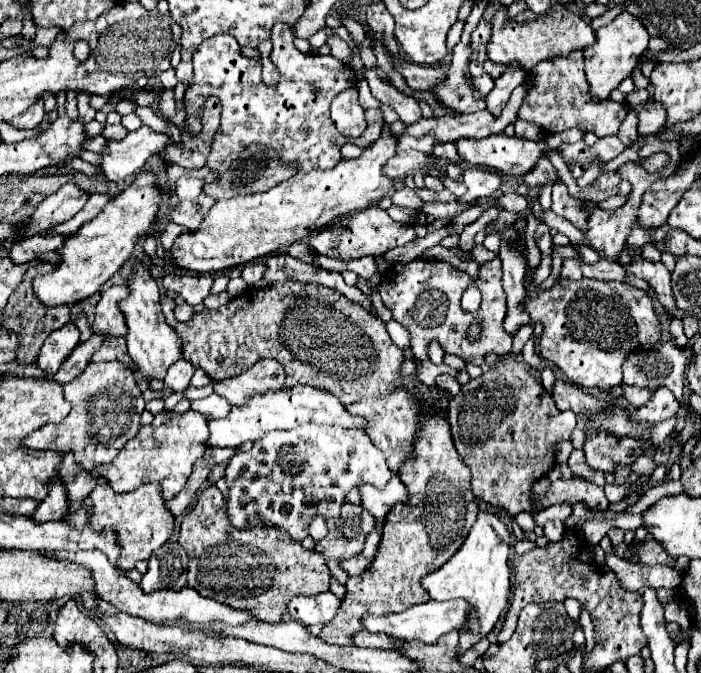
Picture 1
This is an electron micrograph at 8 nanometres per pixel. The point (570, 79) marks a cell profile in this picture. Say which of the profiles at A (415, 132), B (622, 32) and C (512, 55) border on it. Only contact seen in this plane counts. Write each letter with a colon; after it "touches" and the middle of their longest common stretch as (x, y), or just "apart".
A: touches (525, 97)
B: touches (589, 83)
C: touches (555, 58)

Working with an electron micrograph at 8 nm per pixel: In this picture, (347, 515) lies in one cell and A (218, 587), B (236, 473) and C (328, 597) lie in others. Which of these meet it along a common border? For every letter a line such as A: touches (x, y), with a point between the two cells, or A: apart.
A: touches (320, 555)
B: touches (338, 514)
C: apart

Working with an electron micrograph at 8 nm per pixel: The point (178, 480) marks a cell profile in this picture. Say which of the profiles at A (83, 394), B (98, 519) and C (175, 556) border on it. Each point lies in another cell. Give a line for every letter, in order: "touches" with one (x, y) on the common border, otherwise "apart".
A: touches (118, 452)
B: touches (137, 487)
C: apart

